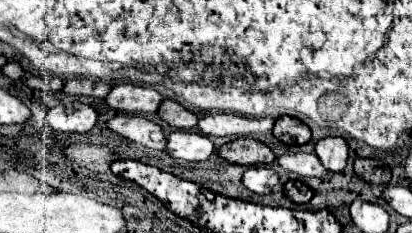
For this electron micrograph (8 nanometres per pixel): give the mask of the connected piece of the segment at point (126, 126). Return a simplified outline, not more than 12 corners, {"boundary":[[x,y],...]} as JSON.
{"boundary":[[120,114],[108,128],[152,150],[166,148],[166,130],[138,114]]}

